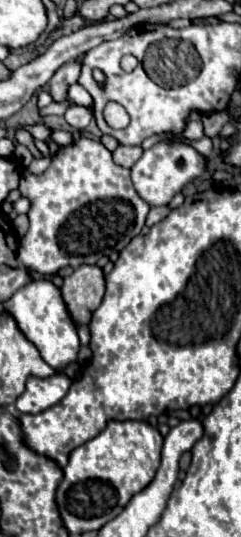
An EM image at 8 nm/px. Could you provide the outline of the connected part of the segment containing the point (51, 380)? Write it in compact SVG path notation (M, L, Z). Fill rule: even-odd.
M54 373L52 377L30 377L26 391L18 397L16 409L20 413L40 413L50 405L56 405L68 391L72 379L66 373Z

